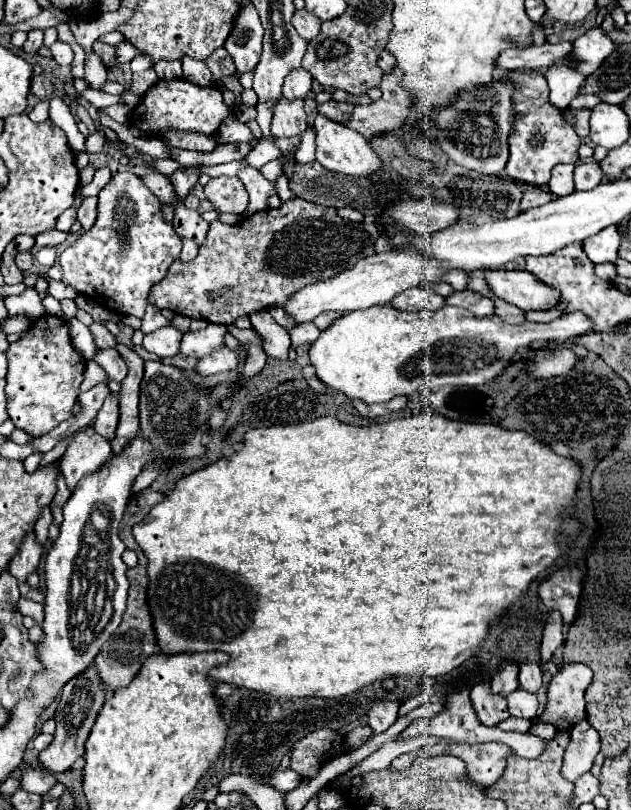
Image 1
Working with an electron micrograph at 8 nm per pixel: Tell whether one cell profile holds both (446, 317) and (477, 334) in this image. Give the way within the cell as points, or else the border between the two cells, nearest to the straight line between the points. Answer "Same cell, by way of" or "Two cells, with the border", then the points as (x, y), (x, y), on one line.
Same cell, by way of (461, 334)

